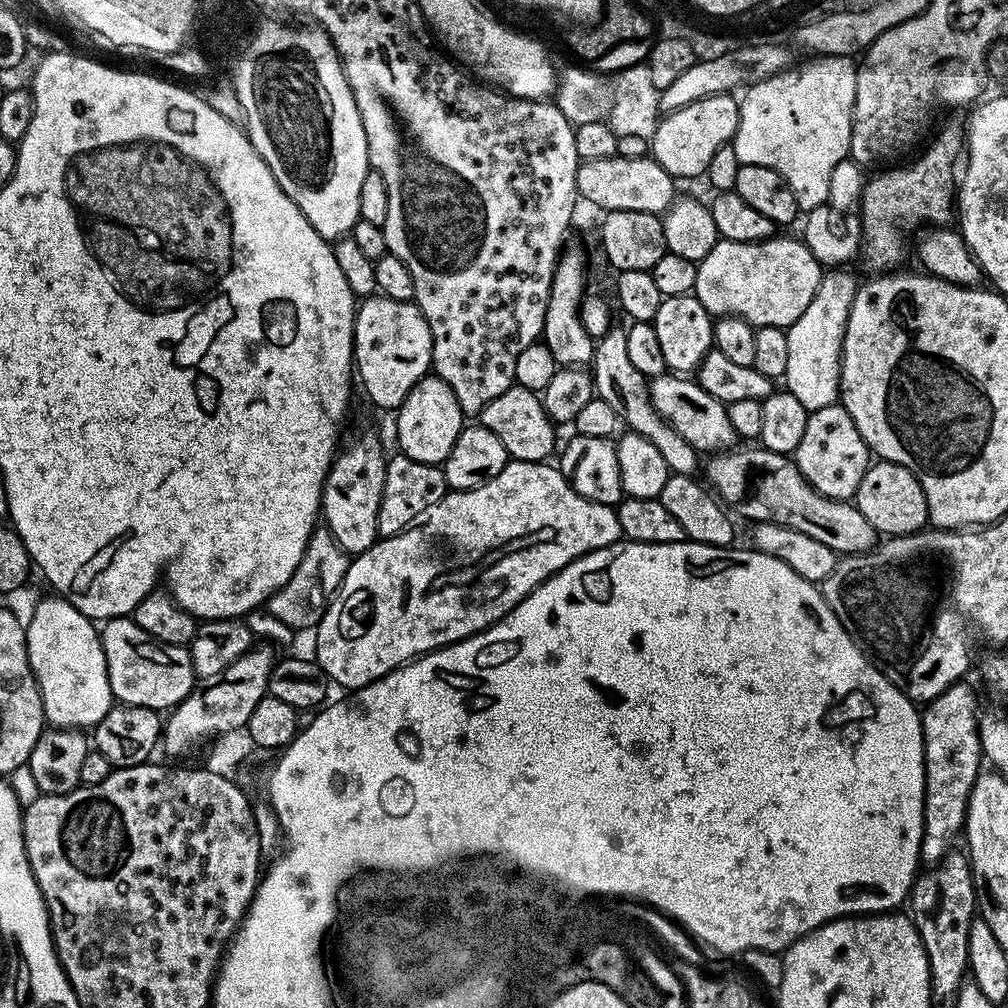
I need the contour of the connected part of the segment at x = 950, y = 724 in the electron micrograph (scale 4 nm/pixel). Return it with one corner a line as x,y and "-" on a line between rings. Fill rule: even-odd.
957,682
951,684
948,689
942,694
938,694
938,698
927,701
923,705
922,715
920,717
920,725
922,726
922,734
924,735
924,837
920,843
920,863
924,866
931,866
942,862
944,857
949,852
953,851
954,845
952,844
958,837
963,833
964,830
964,819
968,813
968,799
970,794
974,790
974,782
980,777
982,771
982,753
980,750
980,718
981,713
976,712
976,696
972,693
972,688
968,685
968,682

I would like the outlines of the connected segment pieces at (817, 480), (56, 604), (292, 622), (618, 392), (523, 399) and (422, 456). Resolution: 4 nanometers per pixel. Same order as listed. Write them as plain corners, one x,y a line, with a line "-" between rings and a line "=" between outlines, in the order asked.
839,402
809,411
806,430
798,442
794,459
798,470
804,475
804,481
818,494
835,500
851,501
870,467
868,444
862,434
858,434
854,418
850,418
844,405
=
51,594
45,600
40,600
32,608
32,617
26,620
26,627
24,633
26,634
26,650
28,651
28,657
30,658
30,666
32,667
32,673
34,678
38,682
40,687
40,697
42,698
42,706
44,707
44,719
53,728
79,728
81,730
92,730
98,722
102,722
102,718
106,718
106,714
111,708
114,707
114,697
110,690
110,678
108,677
108,671
106,670
106,654
102,650
102,642
100,641
100,634
97,625
88,617
83,616
69,600
65,600
63,596
59,594
=
318,526
308,539
302,560
286,586
282,587
268,600
267,611
284,625
302,630
313,629
324,616
327,602
339,589
350,563
349,555
337,544
326,526
=
614,326
603,338
595,341
590,371
595,395
613,408
614,414
620,416
627,431
642,434
642,438
649,440
662,453
669,473
690,476
697,471
696,449
690,447
682,434
678,434
678,430
671,428
660,417
658,410
654,410
648,393
649,381
630,362
630,354
626,350
626,331
623,327
=
518,383
506,390
506,394
498,394
494,402
486,402
486,406
480,411
478,424
479,427
490,430
490,434
494,434
494,438
498,438
498,442
506,446
508,455
513,460
547,461
556,444
557,429
546,414
543,399
=
435,374
423,376
416,383
414,390
410,390
410,394
400,403
395,416
396,440
400,443
399,451
418,462
437,466
443,465
445,458
454,446
454,442
458,442
458,434
466,426
466,417
464,411
458,406
458,398
454,398
454,390
450,390
450,386
446,386
446,382
442,382
440,377

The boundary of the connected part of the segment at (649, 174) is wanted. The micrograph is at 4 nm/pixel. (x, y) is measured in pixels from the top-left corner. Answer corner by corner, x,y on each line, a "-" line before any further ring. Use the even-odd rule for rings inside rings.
614,155
610,158
585,160
576,175
577,193
604,212
638,210
663,214
668,211
673,200
677,199
676,184
674,177
662,170
662,166
651,155
642,158

